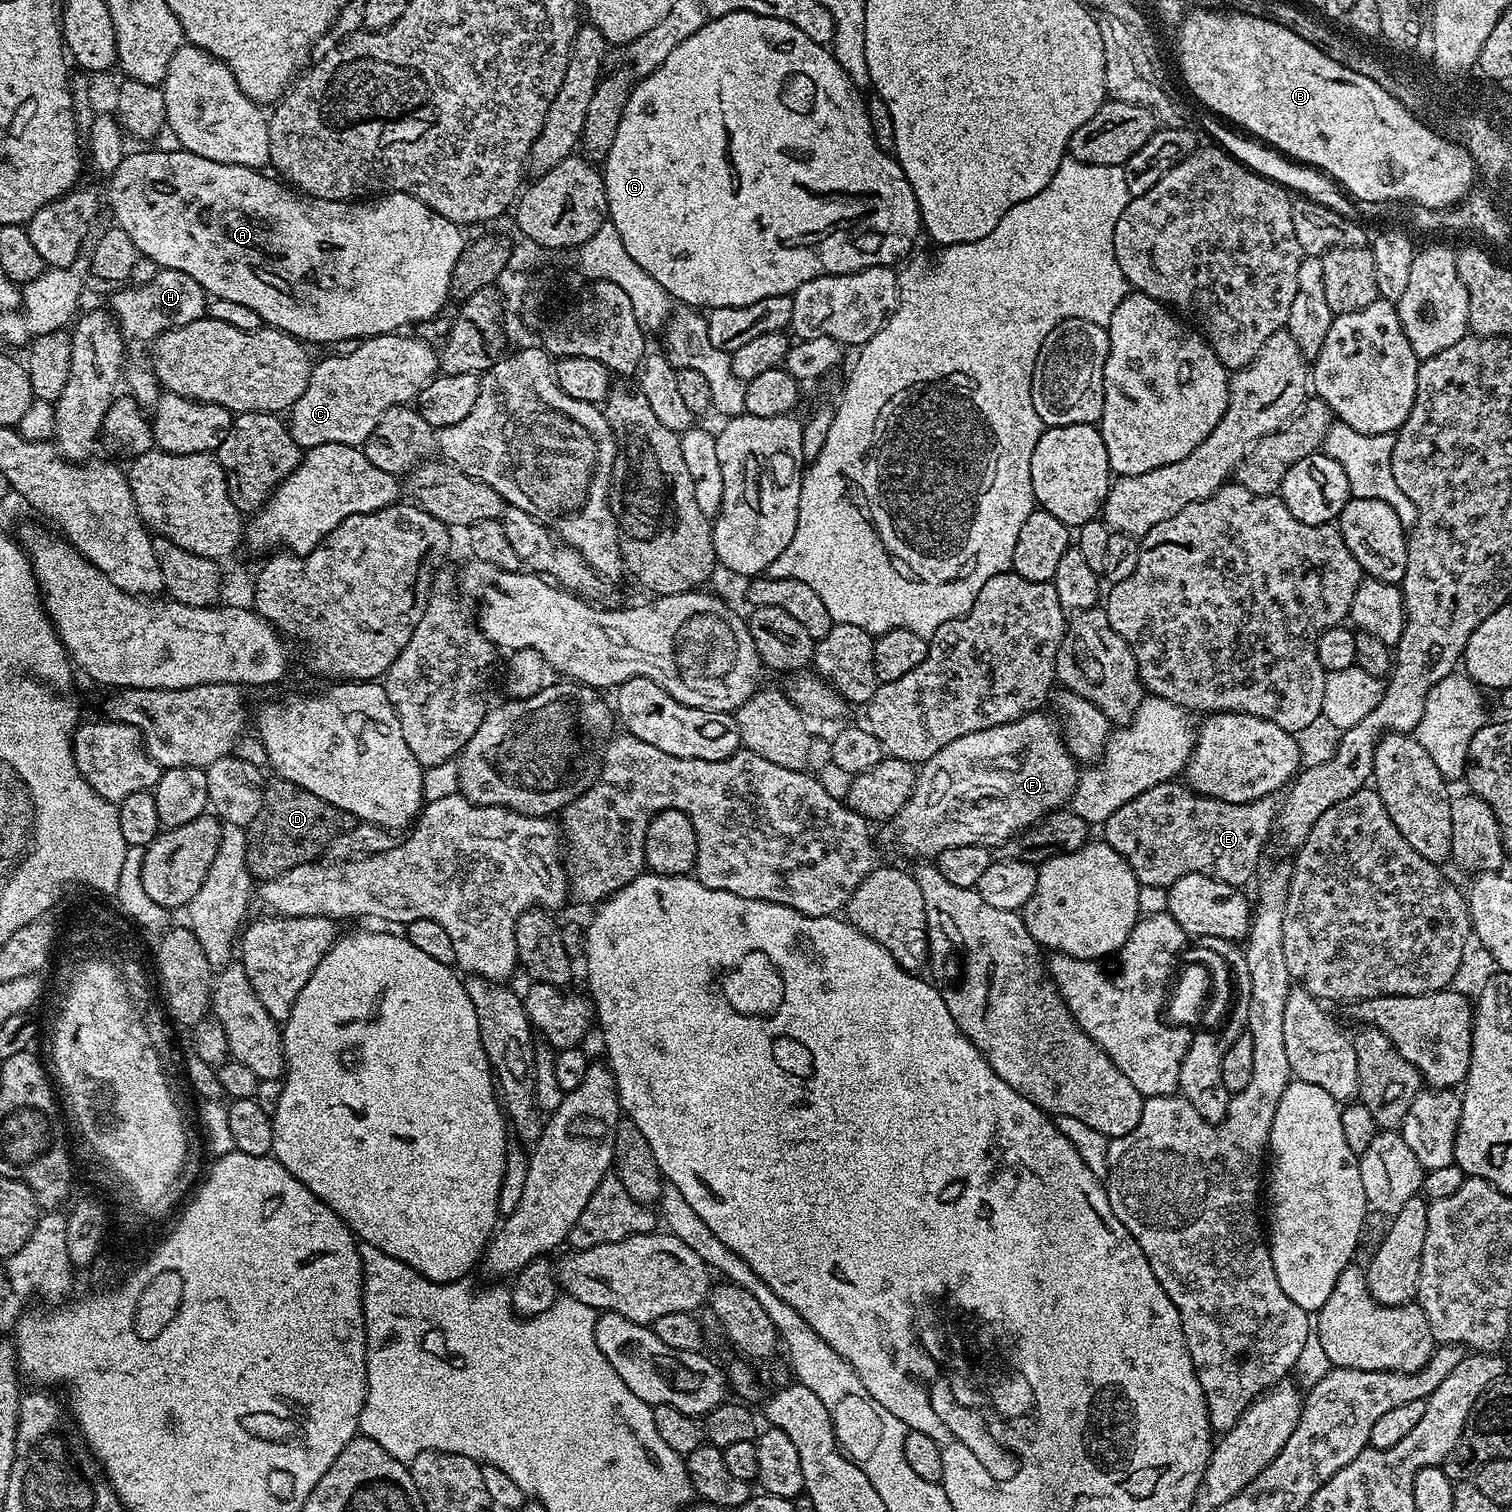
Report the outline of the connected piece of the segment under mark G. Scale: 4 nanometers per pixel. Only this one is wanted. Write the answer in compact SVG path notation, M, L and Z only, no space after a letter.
M731 12L705 19L704 25L690 34L686 42L670 50L662 66L633 87L622 110L622 122L618 122L614 146L610 146L602 164L608 220L622 237L626 254L630 254L658 286L665 288L673 301L697 310L750 306L750 302L762 302L762 298L791 296L802 282L810 282L819 276L841 276L867 268L899 265L911 250L916 235L919 237L922 232L914 190L895 155L876 144L861 89L856 88L825 45L814 42L814 38L806 38L798 26L782 18Z

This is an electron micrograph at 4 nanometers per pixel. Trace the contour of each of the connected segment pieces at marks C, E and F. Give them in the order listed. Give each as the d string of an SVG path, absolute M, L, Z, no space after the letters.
M387 332L384 336L369 336L367 340L361 340L349 352L344 352L341 356L328 356L325 360L318 359L311 365L309 381L306 384L306 390L302 392L302 396L291 406L290 431L294 442L302 450L313 448L314 446L322 446L323 444L351 444L353 446L362 446L366 442L366 438L370 438L374 426L378 426L378 418L382 418L382 414L386 414L386 410L390 410L396 404L411 405L415 401L416 395L431 382L433 376L438 372L438 352L434 347L431 348L424 340L419 340L416 336L404 336L408 334L397 334L395 332Z
M1180 782L1159 784L1138 794L1138 798L1130 798L1126 806L1118 806L1118 810L1114 810L1114 814L1110 814L1108 821L1102 825L1102 840L1118 850L1118 854L1122 854L1141 885L1168 889L1175 880L1186 874L1206 874L1227 884L1244 886L1260 864L1260 855L1264 852L1268 834L1271 830L1273 833L1278 818L1276 799L1275 795L1271 795L1254 802L1235 804L1201 796Z
M1040 710L1028 712L1022 718L1018 718L1009 724L999 724L993 728L978 730L974 734L966 734L962 738L950 742L950 746L942 746L942 750L938 750L938 754L934 754L934 758L930 758L925 764L919 765L912 797L908 799L900 812L894 817L896 840L900 843L901 850L908 856L920 856L916 858L934 858L938 854L942 854L942 850L954 850L954 846L974 846L975 844L980 844L983 848L992 850L995 849L995 844L996 847L1003 846L1007 840L1017 836L1025 828L1030 828L1033 824L1043 820L1047 813L1063 809L1071 801L1076 789L1078 764L1072 753L1068 751L1067 743L1062 739L1061 729L1057 725L1055 728L1043 716L1044 714Z

